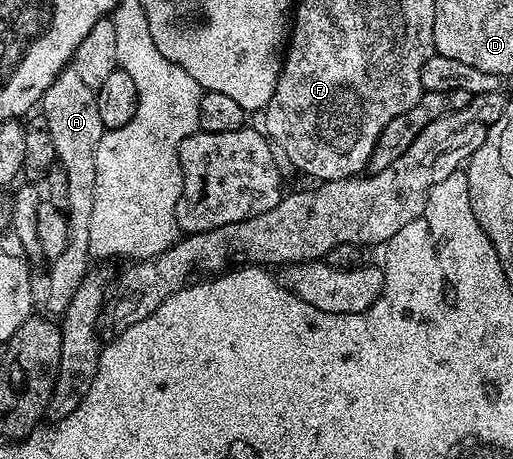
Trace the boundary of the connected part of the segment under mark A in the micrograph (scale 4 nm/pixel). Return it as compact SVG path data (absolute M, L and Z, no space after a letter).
M71 68L62 70L60 76L48 86L47 92L41 97L39 110L47 120L51 140L55 140L57 162L66 172L68 185L69 235L63 252L48 263L49 291L45 294L45 306L50 310L48 313L60 316L65 313L71 296L75 296L79 284L91 269L89 233L95 196L95 148L99 148L99 140L105 135L106 128L103 120L99 120L96 93Z

